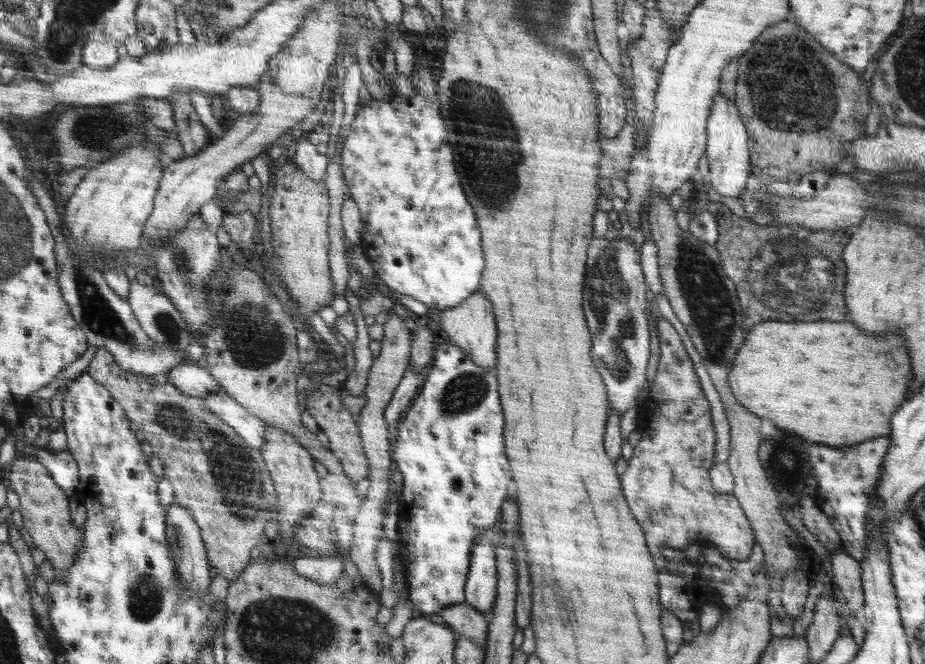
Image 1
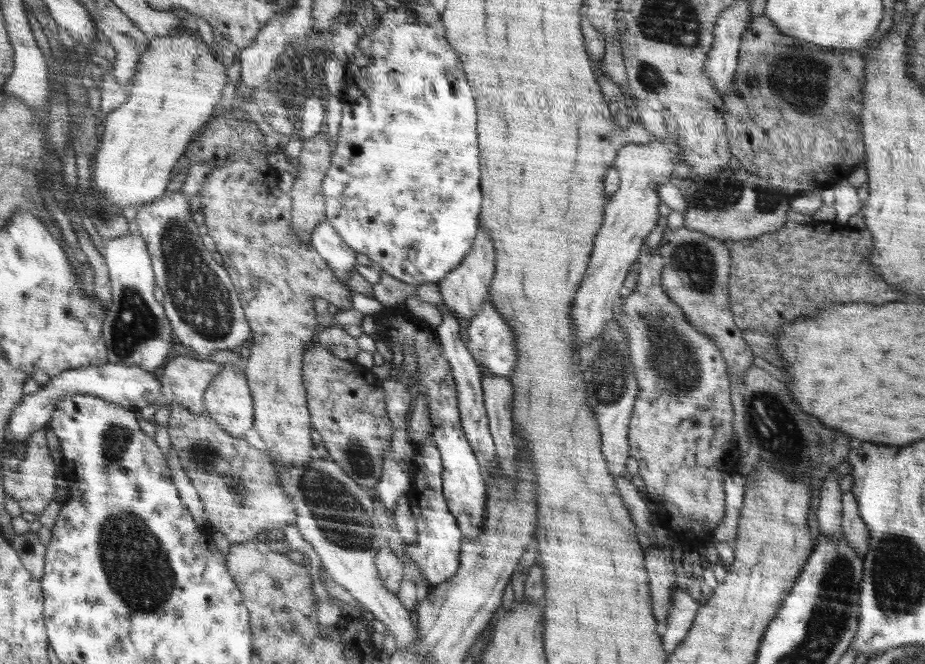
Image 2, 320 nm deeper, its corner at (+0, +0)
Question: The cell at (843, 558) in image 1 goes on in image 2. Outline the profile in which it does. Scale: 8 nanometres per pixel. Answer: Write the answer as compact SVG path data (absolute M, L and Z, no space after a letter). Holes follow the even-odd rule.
M850 490L842 495L842 528L849 545L864 558L869 549L870 531L860 516L856 497Z

